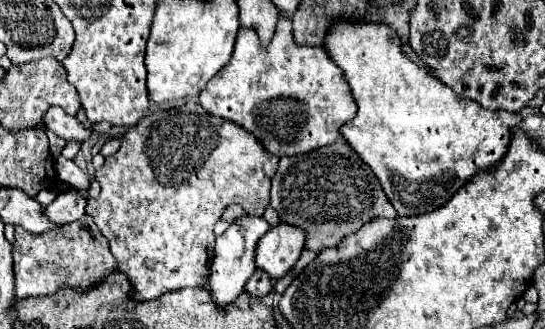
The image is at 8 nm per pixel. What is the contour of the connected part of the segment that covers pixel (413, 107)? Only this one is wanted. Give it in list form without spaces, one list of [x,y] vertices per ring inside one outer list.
[[[338,22],[324,48],[342,66],[358,104],[358,114],[342,126],[342,136],[374,170],[398,216],[418,216],[442,206],[480,170],[492,170],[504,158],[520,114],[482,110],[478,102],[454,94],[402,54],[398,34],[388,26]]]

